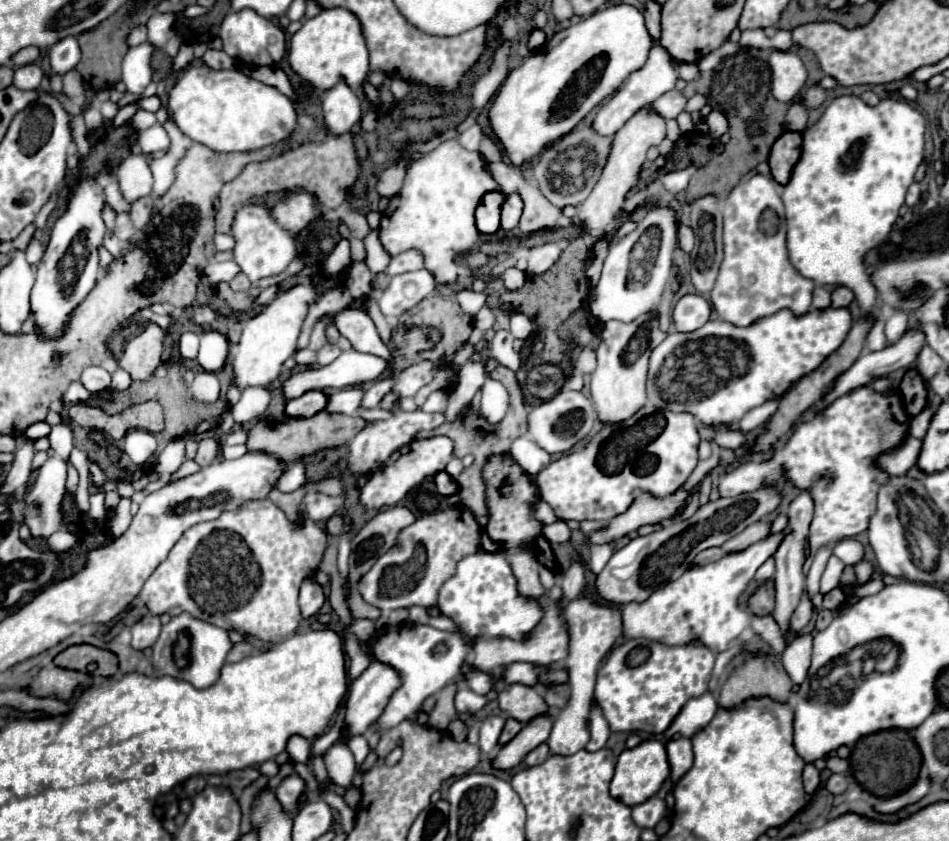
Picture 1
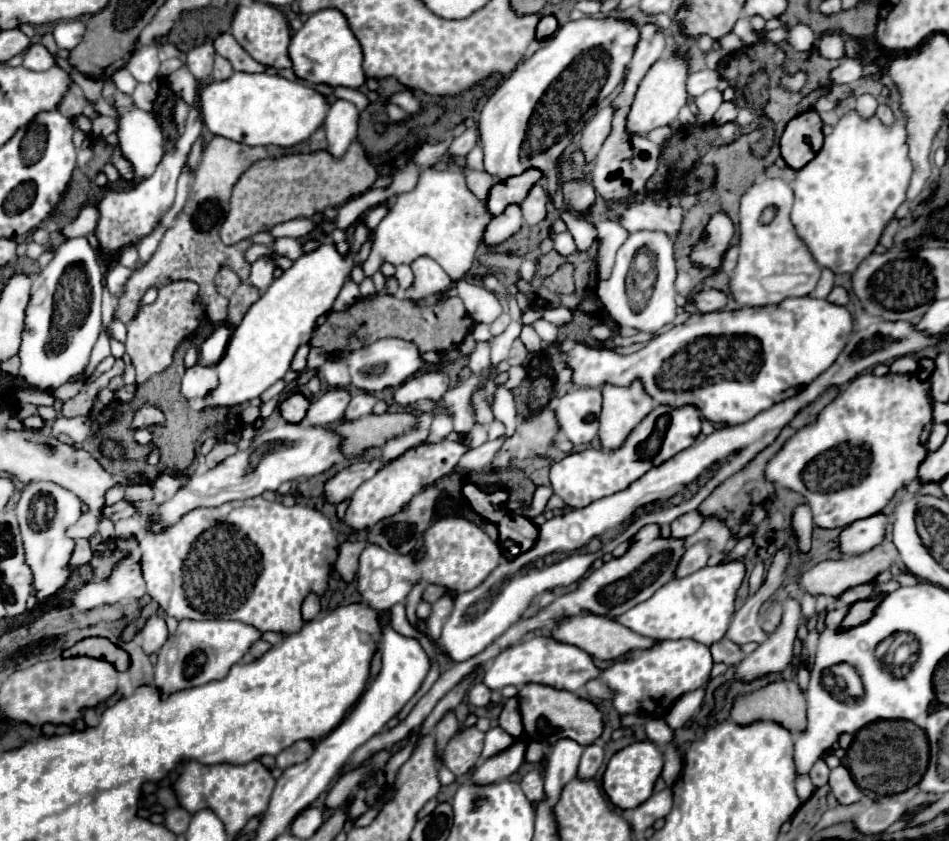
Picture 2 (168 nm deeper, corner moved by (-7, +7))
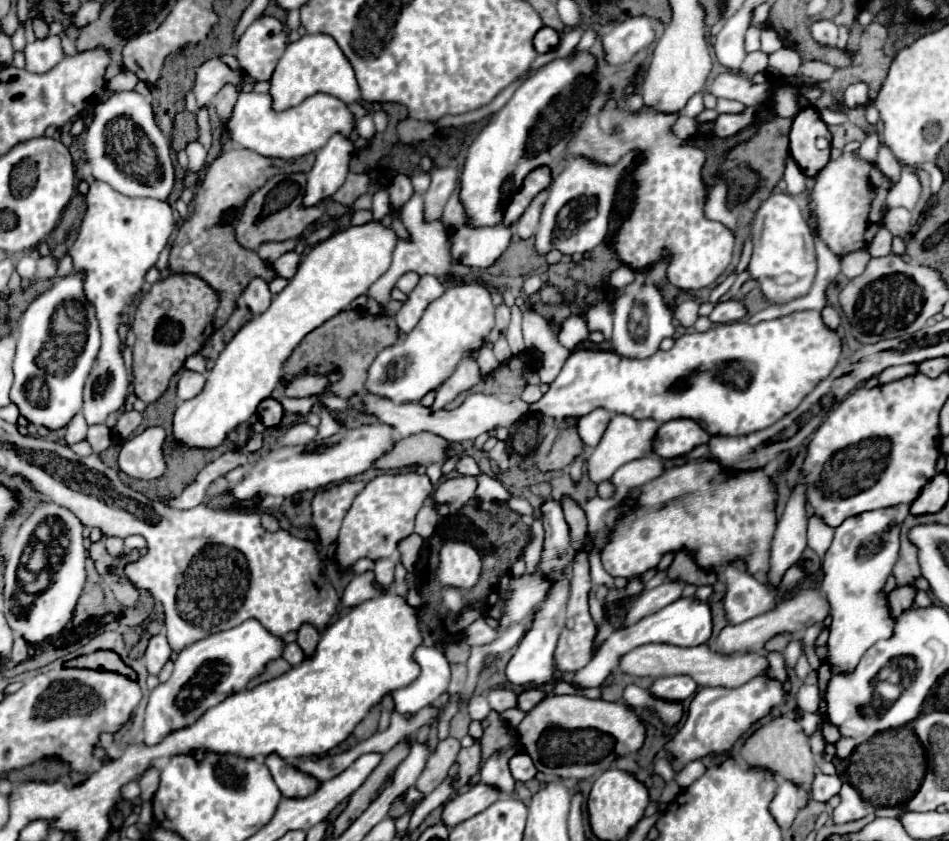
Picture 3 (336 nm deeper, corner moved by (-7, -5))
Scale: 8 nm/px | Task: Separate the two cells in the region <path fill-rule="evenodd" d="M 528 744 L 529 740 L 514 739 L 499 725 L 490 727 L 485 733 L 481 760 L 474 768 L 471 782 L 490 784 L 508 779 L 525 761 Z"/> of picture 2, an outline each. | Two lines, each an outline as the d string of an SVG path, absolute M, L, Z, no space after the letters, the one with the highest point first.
M499 725L490 727L485 733L484 747L481 754L481 760L488 759L491 756L495 756L498 752L506 750L512 743L515 742L513 736L510 736Z
M515 739L511 746L498 752L495 756L480 760L471 775L471 782L475 784L490 784L508 779L511 774L519 770L525 761L526 748L529 740Z

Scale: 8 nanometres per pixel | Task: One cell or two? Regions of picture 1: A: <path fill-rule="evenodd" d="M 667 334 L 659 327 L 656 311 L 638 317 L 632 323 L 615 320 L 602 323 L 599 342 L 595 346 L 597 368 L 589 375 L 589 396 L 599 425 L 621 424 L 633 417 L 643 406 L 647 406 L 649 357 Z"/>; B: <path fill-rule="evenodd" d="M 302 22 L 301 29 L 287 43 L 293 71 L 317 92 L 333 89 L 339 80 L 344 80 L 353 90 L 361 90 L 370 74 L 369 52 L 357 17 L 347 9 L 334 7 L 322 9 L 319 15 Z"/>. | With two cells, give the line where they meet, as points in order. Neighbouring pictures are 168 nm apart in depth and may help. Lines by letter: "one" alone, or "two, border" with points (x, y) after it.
A: one
B: one

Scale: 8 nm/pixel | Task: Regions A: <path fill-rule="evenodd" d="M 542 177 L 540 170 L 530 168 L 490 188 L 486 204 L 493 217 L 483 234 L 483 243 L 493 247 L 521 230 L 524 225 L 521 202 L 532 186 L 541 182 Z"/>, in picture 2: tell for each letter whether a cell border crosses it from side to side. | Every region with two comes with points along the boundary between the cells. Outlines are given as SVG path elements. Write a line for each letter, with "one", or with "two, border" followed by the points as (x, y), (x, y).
A: two, border (520, 205), (517, 203), (509, 204), (493, 217)

